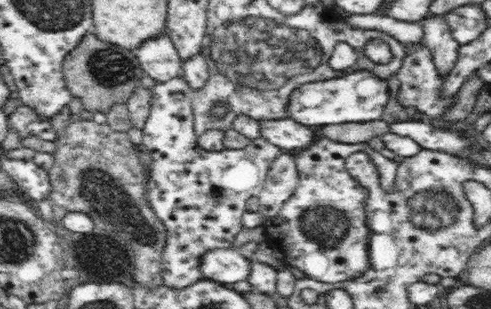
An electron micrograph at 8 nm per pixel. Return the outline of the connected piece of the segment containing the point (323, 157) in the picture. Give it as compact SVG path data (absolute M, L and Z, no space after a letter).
M320 140L312 148L295 153L300 172L298 188L280 209L280 220L265 227L266 241L274 255L284 264L299 268L308 279L328 284L349 283L371 269L371 234L366 214L370 192L346 169L348 157L359 151L367 153L380 171L381 185L392 188L399 164L376 152L368 141L344 144Z

